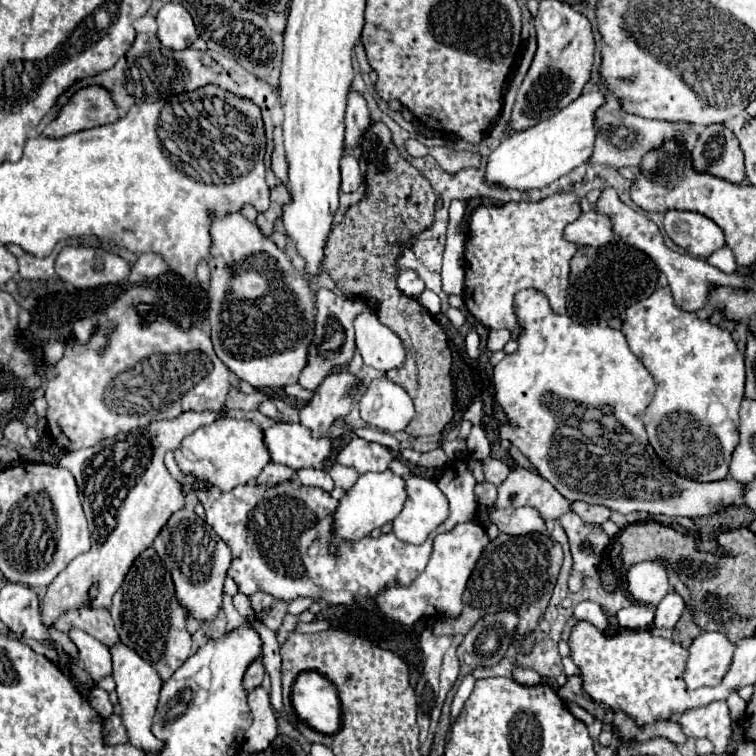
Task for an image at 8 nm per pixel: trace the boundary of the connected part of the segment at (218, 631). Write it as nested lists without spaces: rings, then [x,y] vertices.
[[[217,614],[217,618],[201,622],[199,630],[193,634],[193,650],[197,650],[199,644],[207,642],[209,638],[223,636],[223,632],[227,632],[227,628],[225,628],[225,614]]]

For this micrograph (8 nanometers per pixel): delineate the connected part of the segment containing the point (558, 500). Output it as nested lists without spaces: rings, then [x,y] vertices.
[[[515,468],[503,484],[497,486],[497,508],[531,506],[545,522],[557,520],[571,510],[571,502],[563,498],[543,476],[527,468]]]

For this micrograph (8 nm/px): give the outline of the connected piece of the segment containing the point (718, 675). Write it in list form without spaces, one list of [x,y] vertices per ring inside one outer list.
[[[703,632],[689,646],[685,682],[689,688],[715,686],[725,676],[735,646],[721,632]]]

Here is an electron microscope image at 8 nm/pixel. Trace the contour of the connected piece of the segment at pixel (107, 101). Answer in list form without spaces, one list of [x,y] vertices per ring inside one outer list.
[[[89,86],[79,90],[59,116],[47,124],[43,136],[63,138],[81,130],[105,126],[117,120],[117,110],[105,88]]]

